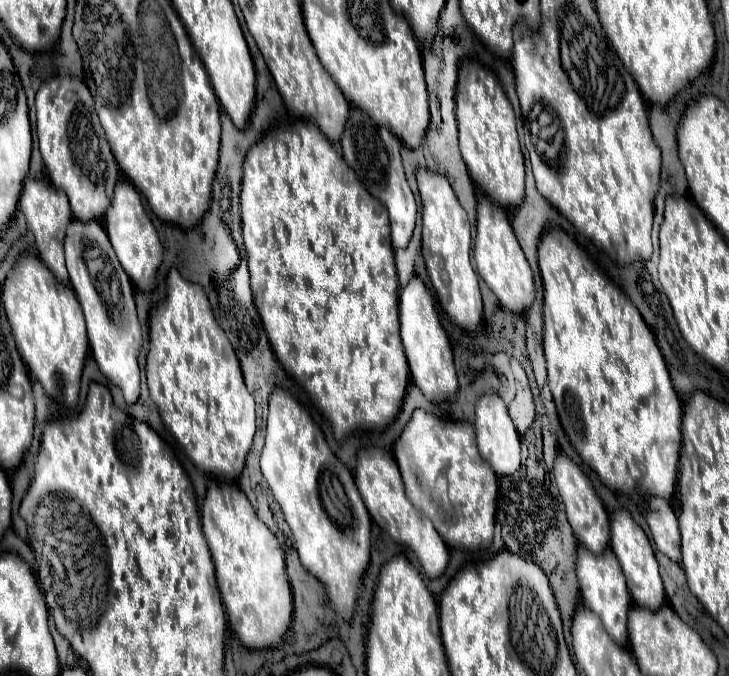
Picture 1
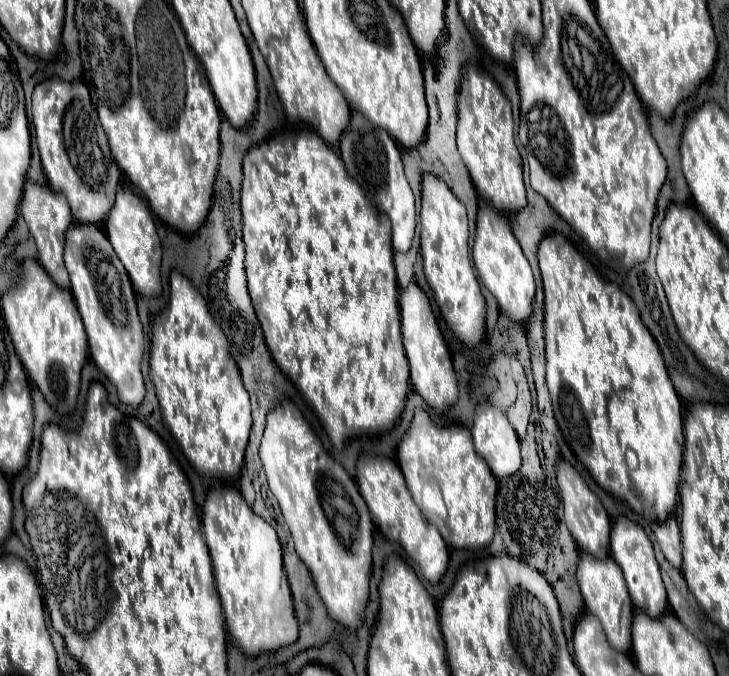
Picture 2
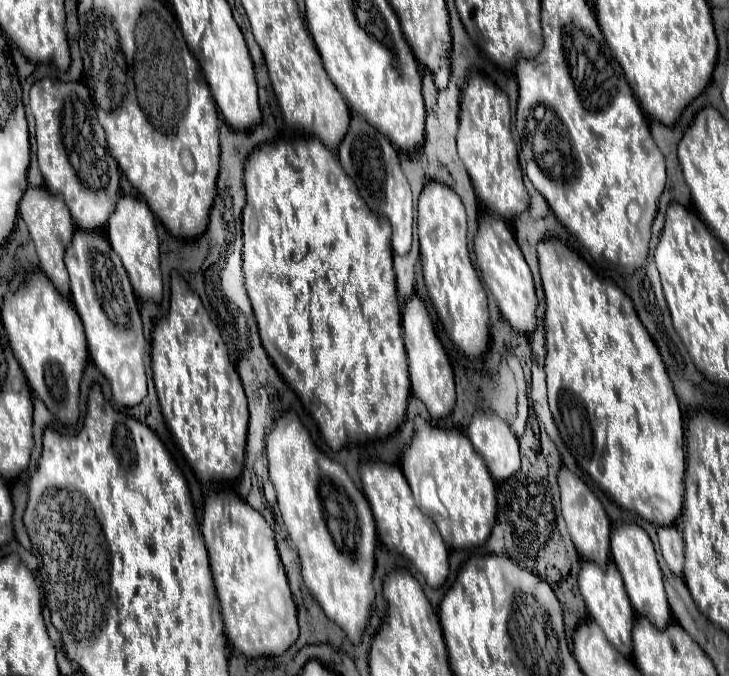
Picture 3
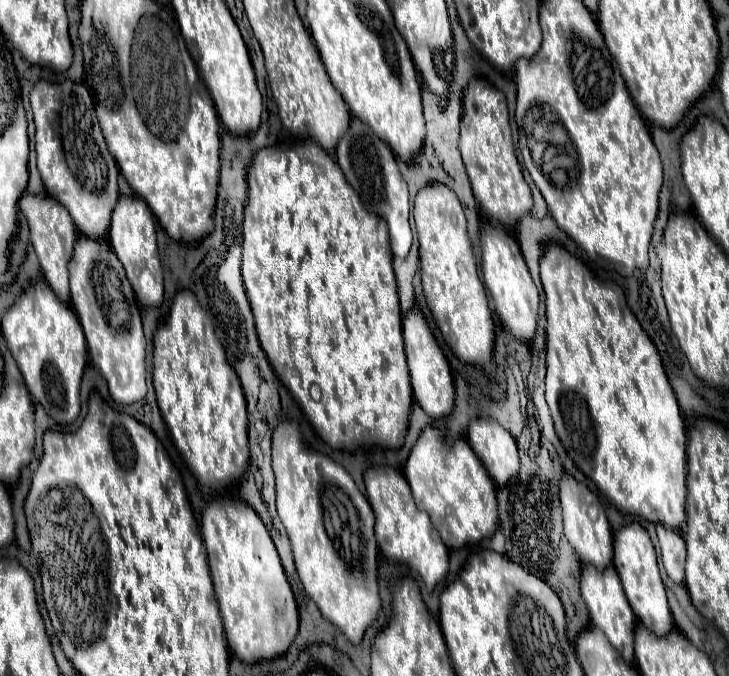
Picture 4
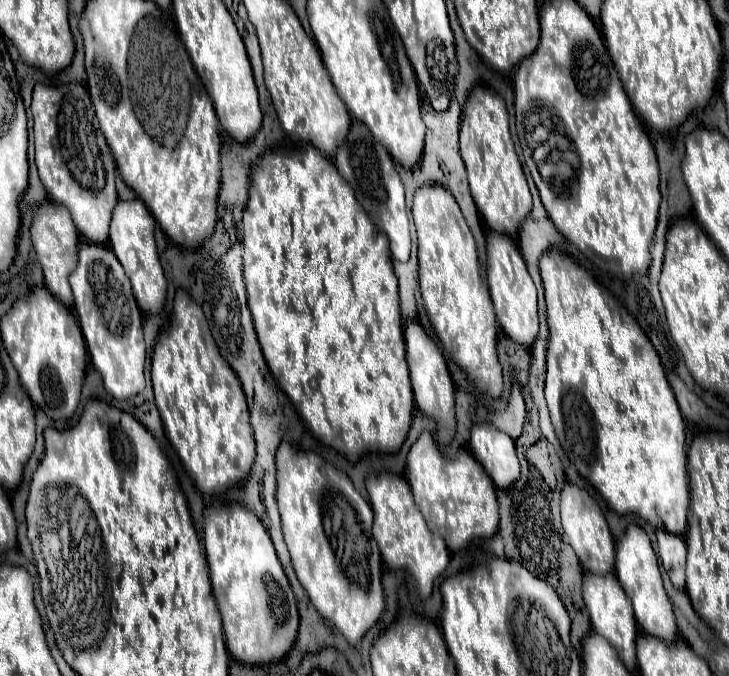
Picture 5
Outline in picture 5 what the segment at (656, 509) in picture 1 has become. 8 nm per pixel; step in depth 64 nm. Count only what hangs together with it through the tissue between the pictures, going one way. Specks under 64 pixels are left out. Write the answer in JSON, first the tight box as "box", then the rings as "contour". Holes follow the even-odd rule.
{"box":[656,528,686,590],"contour":[[[662,528],[656,530],[658,546],[660,546],[660,560],[670,576],[674,588],[684,590],[684,568],[686,568],[686,544],[680,536],[672,536]]]}

